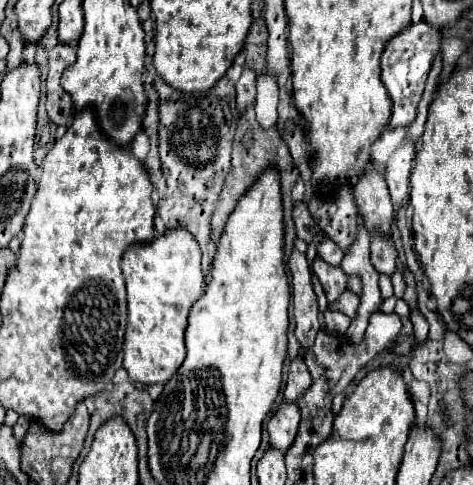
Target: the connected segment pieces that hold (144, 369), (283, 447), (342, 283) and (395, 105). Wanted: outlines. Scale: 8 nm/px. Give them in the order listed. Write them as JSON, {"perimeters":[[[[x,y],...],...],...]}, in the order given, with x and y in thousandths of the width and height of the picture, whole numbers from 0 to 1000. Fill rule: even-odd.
{"perimeters":[[[[359,470],[321,499],[279,503],[258,528],[266,577],[268,672],[262,689],[262,759],[279,788],[347,792],[393,738],[389,685],[397,643],[436,598],[419,495],[393,470]]],[[[596,833],[592,845],[567,870],[571,920],[596,936],[617,920],[634,874],[634,845],[626,833]]],[[[668,528],[660,540],[660,557],[681,586],[693,623],[706,623],[732,598],[732,565],[719,553],[698,548],[693,540],[685,540],[681,532]]],[[[888,41],[879,49],[867,49],[863,58],[854,58],[850,66],[841,66],[837,74],[829,74],[808,107],[808,169],[829,202],[829,239],[816,264],[833,268],[833,264],[858,264],[875,252],[879,243],[879,223],[884,210],[892,202],[896,190],[896,173],[913,136],[913,120],[922,115],[922,107],[930,103],[930,66],[909,54],[905,45]]]]}

